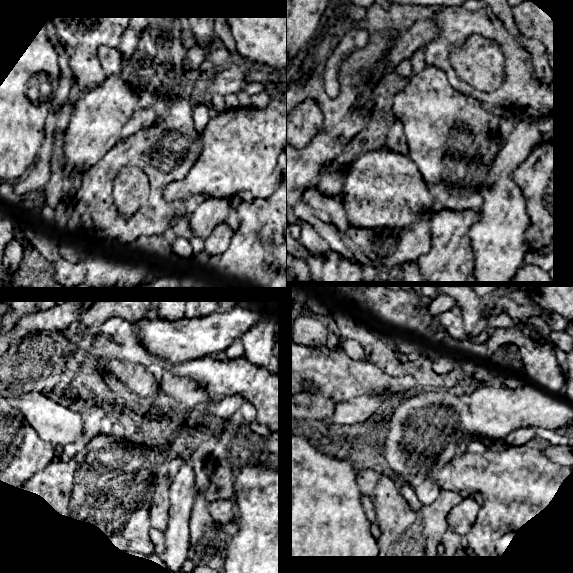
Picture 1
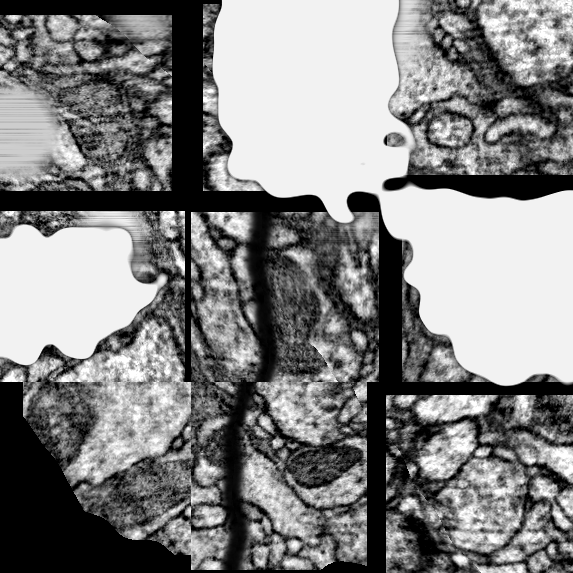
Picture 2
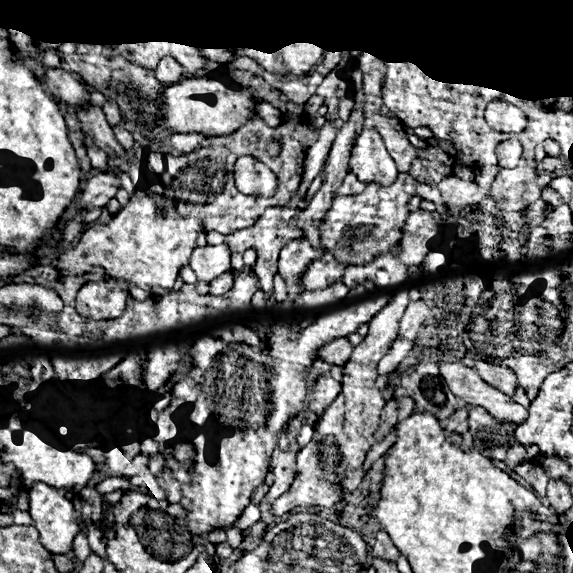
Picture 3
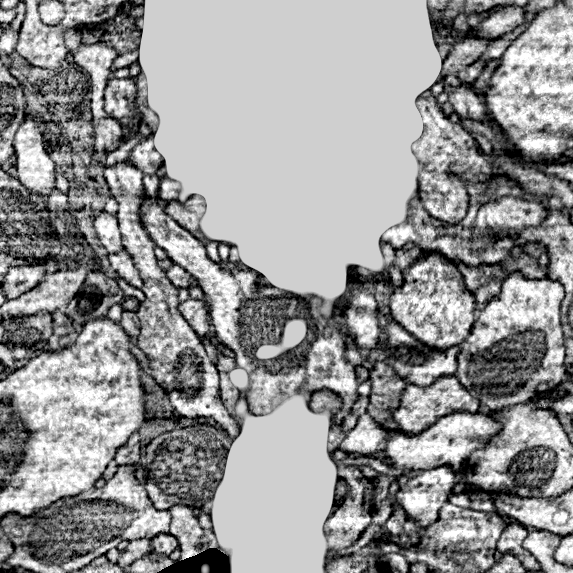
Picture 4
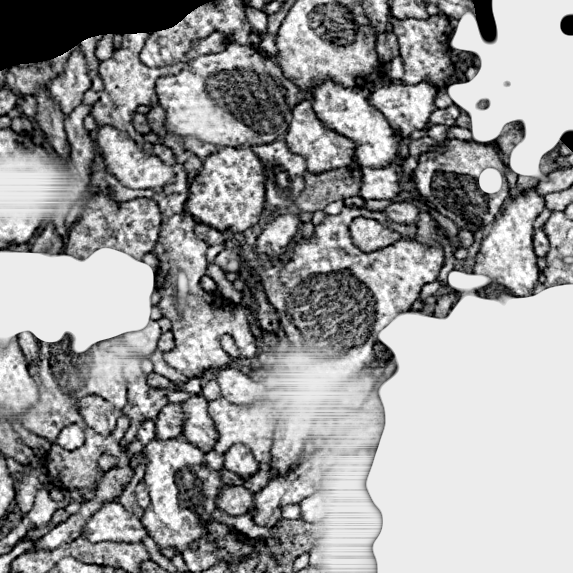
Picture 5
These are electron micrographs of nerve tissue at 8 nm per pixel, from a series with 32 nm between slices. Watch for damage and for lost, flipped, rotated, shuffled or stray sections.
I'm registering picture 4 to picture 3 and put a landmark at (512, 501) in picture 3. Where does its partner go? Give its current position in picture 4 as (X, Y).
(8, 399)

